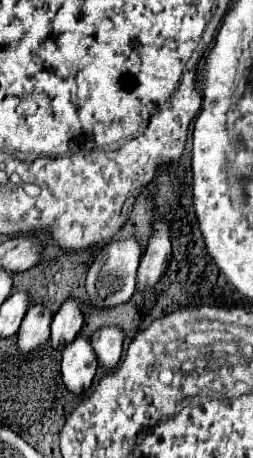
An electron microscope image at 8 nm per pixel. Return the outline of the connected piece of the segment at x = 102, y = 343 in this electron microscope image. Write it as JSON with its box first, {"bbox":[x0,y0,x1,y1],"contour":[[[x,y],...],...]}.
{"bbox":[90,326,124,368],"contour":[[[118,326],[100,328],[98,332],[92,334],[90,342],[92,342],[94,350],[96,350],[98,362],[100,362],[104,368],[114,368],[114,366],[120,362],[122,342],[124,342],[124,332],[122,332],[122,328],[118,328]]]}

